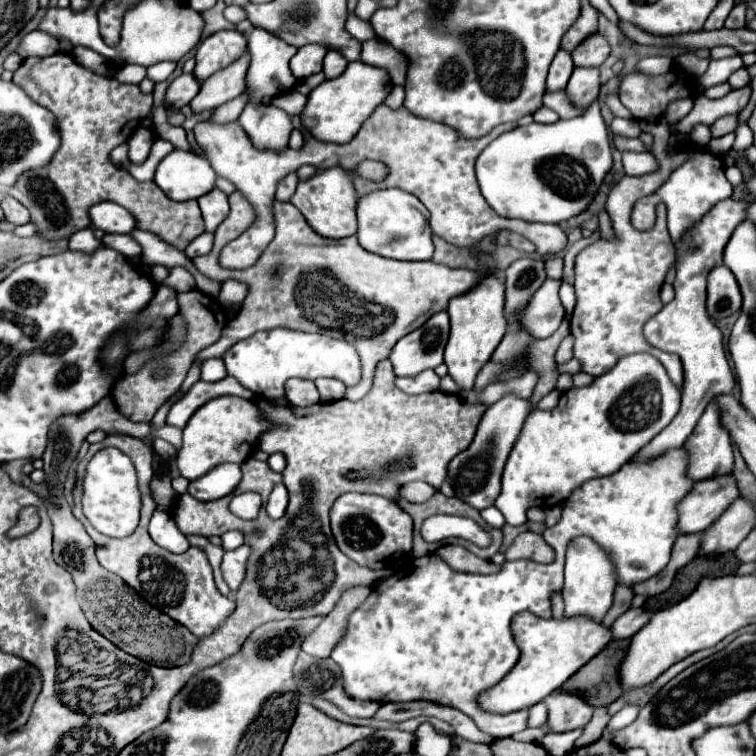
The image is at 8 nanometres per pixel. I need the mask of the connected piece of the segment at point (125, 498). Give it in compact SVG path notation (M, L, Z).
M106 447L106 449L100 449L90 459L90 463L86 465L86 475L82 479L82 507L84 507L86 519L96 531L118 539L134 533L140 519L142 499L136 483L136 471L128 455L124 455L116 447Z

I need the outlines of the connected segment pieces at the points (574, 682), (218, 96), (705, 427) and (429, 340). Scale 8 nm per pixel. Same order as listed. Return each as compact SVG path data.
M624 639L610 641L604 651L590 659L578 673L574 673L562 685L562 689L582 695L594 707L610 705L624 693L624 687L620 683L620 665L624 657Z
M244 53L240 59L236 59L232 65L216 71L212 77L208 77L202 83L200 93L190 101L190 107L194 111L204 109L216 109L224 105L226 101L238 97L246 89L246 71L250 65L250 55Z
M710 401L684 447L690 457L688 477L702 481L716 475L728 475L734 467L730 435L720 419L716 401Z
M440 311L432 315L422 327L402 337L390 355L394 373L400 377L412 377L424 369L430 369L432 355L444 355L448 333L448 313Z

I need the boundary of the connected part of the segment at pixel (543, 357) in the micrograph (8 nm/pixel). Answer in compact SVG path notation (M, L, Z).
M564 319L560 329L552 337L538 339L536 343L532 343L532 347L528 351L528 363L530 363L530 369L540 373L540 381L538 381L538 385L534 389L534 395L530 399L532 403L538 403L544 395L548 395L556 387L558 373L556 373L554 355L556 355L556 349L560 345L560 341L568 333L570 333L570 325L568 325L568 319Z

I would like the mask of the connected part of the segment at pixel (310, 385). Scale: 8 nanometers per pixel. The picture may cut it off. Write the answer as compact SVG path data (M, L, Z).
M288 379L288 383L286 383L286 399L292 405L306 407L306 405L318 403L320 395L318 395L318 389L316 389L314 381L308 381L308 379Z

